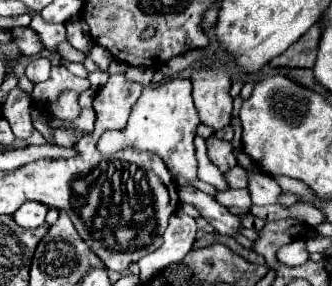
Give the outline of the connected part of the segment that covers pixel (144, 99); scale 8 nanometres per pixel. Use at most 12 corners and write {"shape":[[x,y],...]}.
{"shape":[[191,81],[147,87],[103,155],[153,151],[177,185],[197,181]]}

